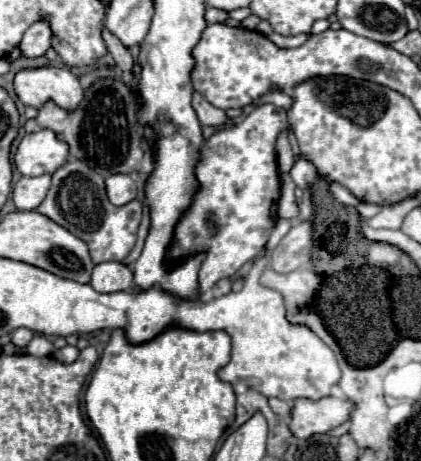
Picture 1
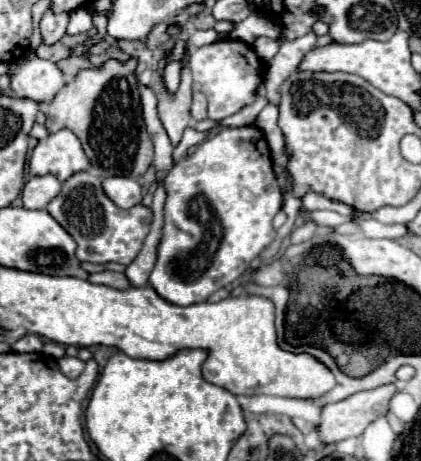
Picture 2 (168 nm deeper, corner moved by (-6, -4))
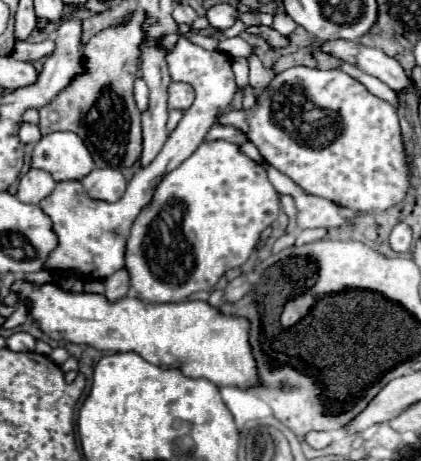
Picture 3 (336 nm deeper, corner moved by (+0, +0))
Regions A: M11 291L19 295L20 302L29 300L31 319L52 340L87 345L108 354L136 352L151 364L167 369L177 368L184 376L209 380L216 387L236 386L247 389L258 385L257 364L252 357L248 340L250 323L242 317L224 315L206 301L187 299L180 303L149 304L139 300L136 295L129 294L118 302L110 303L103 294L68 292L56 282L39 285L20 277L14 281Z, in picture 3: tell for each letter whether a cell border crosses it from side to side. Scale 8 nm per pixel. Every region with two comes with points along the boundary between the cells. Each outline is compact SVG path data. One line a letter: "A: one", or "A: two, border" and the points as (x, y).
A: one

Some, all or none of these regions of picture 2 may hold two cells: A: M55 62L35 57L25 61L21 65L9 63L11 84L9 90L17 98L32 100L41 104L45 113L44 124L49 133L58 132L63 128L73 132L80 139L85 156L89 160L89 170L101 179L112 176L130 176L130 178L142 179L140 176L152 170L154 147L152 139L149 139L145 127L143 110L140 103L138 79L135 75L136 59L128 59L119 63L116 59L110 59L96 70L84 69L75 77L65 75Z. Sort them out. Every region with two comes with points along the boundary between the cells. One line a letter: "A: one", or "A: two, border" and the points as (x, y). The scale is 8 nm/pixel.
A: two, border (68, 78), (51, 101), (42, 106)

